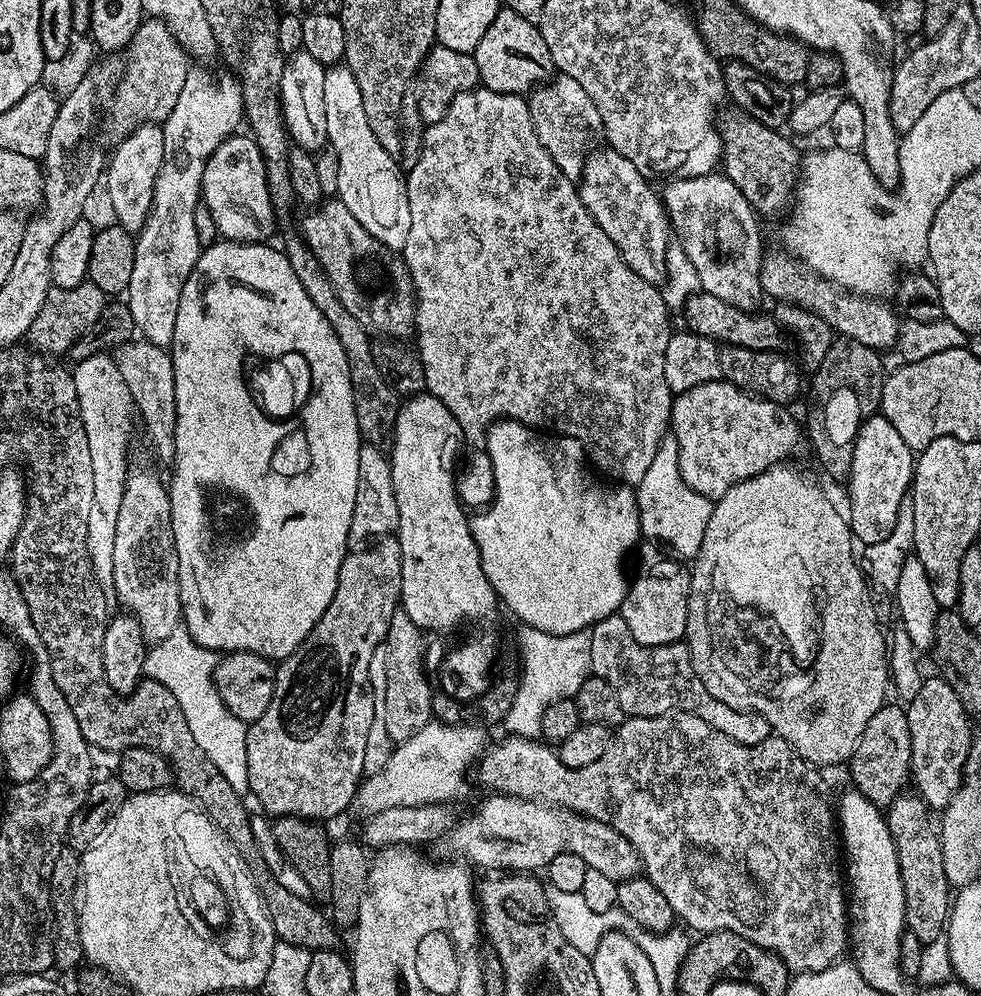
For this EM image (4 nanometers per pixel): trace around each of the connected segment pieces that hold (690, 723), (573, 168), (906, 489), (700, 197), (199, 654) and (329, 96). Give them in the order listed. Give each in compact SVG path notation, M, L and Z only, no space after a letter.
M677 712L667 716L634 716L625 719L619 728L615 729L610 750L598 758L598 762L590 762L590 766L571 768L560 761L559 755L547 743L539 739L527 740L521 736L508 736L501 744L487 749L478 761L480 768L480 784L492 794L501 796L517 796L519 800L535 800L547 802L553 806L567 808L587 816L615 830L620 836L632 844L632 849L640 855L643 875L649 882L658 886L666 897L666 902L674 910L674 914L685 920L696 934L730 930L734 934L742 934L742 938L750 938L760 948L774 953L788 967L789 973L817 972L826 970L845 955L850 944L850 921L846 903L846 884L842 879L842 848L838 843L838 816L834 804L828 801L824 793L824 780L817 769L792 749L787 742L773 734L754 746L746 746L726 738L714 726L702 722L693 712Z
M563 74L539 85L527 97L527 101L538 142L546 146L546 154L554 158L554 166L558 166L558 170L562 170L566 178L573 182L579 181L584 160L602 132L602 118L598 114L598 106L590 102L590 94L586 94L586 90L582 90L582 86L574 82L574 78Z
M882 414L865 415L864 421L860 423L860 429L854 440L854 450L852 451L852 465L848 467L848 500L852 505L846 508L846 516L850 521L853 537L861 545L881 542L889 537L894 529L897 519L898 504L903 496L910 492L912 487L912 470L914 467L914 450L902 442L902 437L898 435L898 430L890 426L890 422Z
M723 174L710 176L685 176L672 178L662 188L664 210L668 214L671 231L684 249L686 258L698 274L703 291L738 306L743 312L759 309L762 293L760 290L760 224L757 213L752 211L750 202Z
M176 628L170 638L153 644L144 654L144 676L149 680L162 682L166 690L178 698L178 706L182 706L182 714L186 714L186 722L194 734L198 746L202 746L202 754L222 770L222 778L234 786L234 790L244 794L249 791L248 771L246 770L246 734L248 724L239 720L222 702L212 674L216 667L217 653L208 648L198 646L187 628Z
M332 66L324 73L326 86L322 86L322 99L326 101L326 134L328 144L338 154L338 190L336 196L366 226L382 246L393 250L402 250L406 246L406 238L410 234L410 198L408 197L408 182L397 157L386 154L382 150L378 138L370 130L370 121L366 119L366 110L362 107L362 90L358 90L358 81L346 66Z

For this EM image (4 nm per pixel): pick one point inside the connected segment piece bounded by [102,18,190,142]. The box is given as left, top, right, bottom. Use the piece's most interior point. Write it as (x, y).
(151, 79)

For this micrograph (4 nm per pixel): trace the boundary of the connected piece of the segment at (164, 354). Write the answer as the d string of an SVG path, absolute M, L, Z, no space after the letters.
M136 338L133 344L124 342L114 352L118 370L122 374L122 382L126 382L126 390L130 390L130 398L135 411L144 419L144 428L148 431L148 440L156 451L158 459L164 466L171 465L176 459L174 446L174 426L178 418L178 406L174 402L174 366L169 351L159 348L149 340Z

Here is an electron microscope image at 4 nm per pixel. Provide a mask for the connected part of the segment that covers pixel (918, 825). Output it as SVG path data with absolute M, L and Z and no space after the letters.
M901 794L894 798L894 802L886 809L886 819L890 838L894 840L894 850L898 856L898 874L902 876L902 894L906 900L906 914L904 915L904 927L914 934L921 944L929 944L941 939L945 935L948 927L948 914L954 899L950 891L950 885L946 878L946 866L942 866L942 846L937 829L934 827L934 820L930 815L930 809L924 803L924 799L919 794Z

